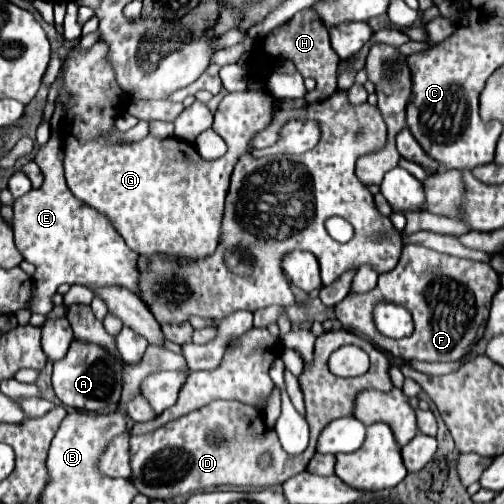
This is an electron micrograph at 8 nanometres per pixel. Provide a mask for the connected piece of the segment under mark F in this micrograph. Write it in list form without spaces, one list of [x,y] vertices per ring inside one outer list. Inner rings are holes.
[[[407,244],[403,248],[399,264],[385,274],[379,274],[377,286],[359,296],[347,296],[343,304],[335,306],[335,316],[343,326],[355,326],[367,332],[375,344],[401,360],[423,360],[423,362],[453,362],[465,356],[473,342],[483,330],[491,298],[499,290],[497,272],[485,262],[461,260],[449,254],[439,254],[421,244]],[[381,302],[399,302],[413,316],[413,334],[407,338],[387,338],[383,336],[371,318],[373,308]]]

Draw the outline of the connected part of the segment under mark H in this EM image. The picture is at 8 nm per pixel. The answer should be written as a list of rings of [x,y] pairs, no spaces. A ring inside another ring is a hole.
[[[305,8],[301,12],[297,12],[289,24],[277,26],[273,32],[267,34],[267,38],[263,40],[263,46],[269,54],[283,58],[283,60],[291,60],[295,64],[295,68],[303,74],[303,78],[315,78],[317,86],[315,90],[305,94],[307,102],[317,102],[317,100],[325,100],[333,90],[337,90],[337,64],[339,64],[339,56],[335,56],[331,44],[329,44],[329,36],[327,36],[327,28],[321,20],[321,16],[311,10]]]

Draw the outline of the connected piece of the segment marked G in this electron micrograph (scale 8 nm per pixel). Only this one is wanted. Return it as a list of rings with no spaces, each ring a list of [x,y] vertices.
[[[95,44],[91,50],[83,52],[83,88],[67,88],[65,96],[69,100],[69,114],[65,128],[65,178],[69,190],[81,202],[107,214],[109,220],[119,230],[119,234],[123,236],[123,240],[127,242],[127,246],[137,254],[145,256],[167,254],[187,260],[199,260],[211,256],[221,236],[221,220],[229,188],[229,176],[239,156],[249,148],[249,140],[271,122],[269,94],[265,90],[245,90],[245,92],[231,92],[223,98],[213,122],[213,130],[219,136],[231,136],[231,142],[227,144],[229,146],[227,154],[219,160],[205,160],[191,144],[175,138],[161,140],[155,136],[147,136],[141,142],[119,146],[109,146],[101,138],[107,132],[107,128],[113,128],[115,116],[121,114],[129,104],[127,96],[123,94],[105,94],[105,44]]]

